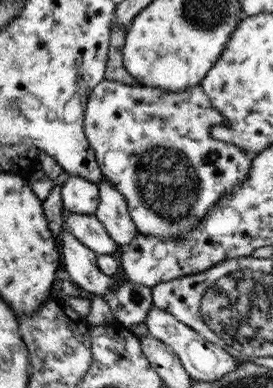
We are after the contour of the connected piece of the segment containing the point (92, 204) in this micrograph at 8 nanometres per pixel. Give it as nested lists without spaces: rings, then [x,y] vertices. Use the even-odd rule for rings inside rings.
[[[70,176],[61,188],[64,210],[87,216],[96,213],[100,199],[97,183],[82,176]]]

